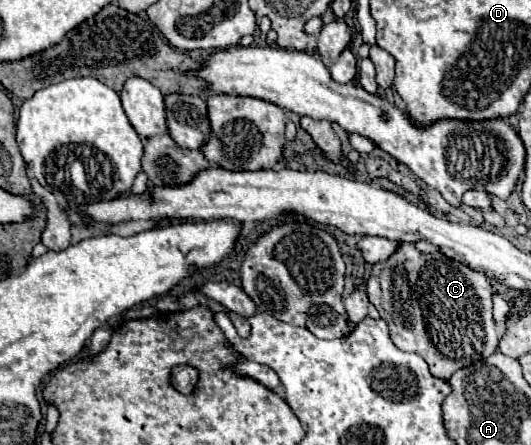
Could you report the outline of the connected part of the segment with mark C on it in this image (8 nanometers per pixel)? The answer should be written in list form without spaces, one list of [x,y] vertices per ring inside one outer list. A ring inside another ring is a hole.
[[[399,243],[389,259],[373,263],[371,277],[367,281],[367,297],[387,323],[395,347],[421,355],[427,361],[431,375],[439,379],[449,379],[455,371],[459,371],[459,367],[469,367],[471,363],[487,359],[497,351],[499,333],[491,315],[489,279],[483,273],[445,257],[441,251],[421,253],[415,243]]]

